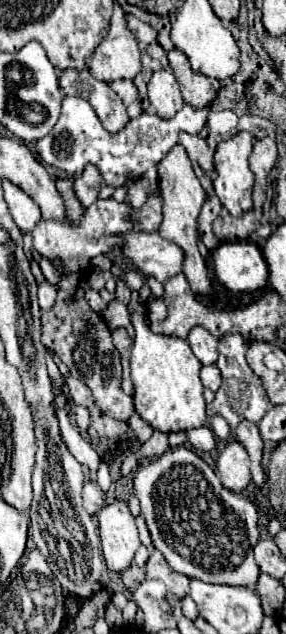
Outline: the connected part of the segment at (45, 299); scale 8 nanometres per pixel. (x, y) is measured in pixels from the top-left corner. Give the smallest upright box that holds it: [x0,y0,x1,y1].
[39,280,57,310]

